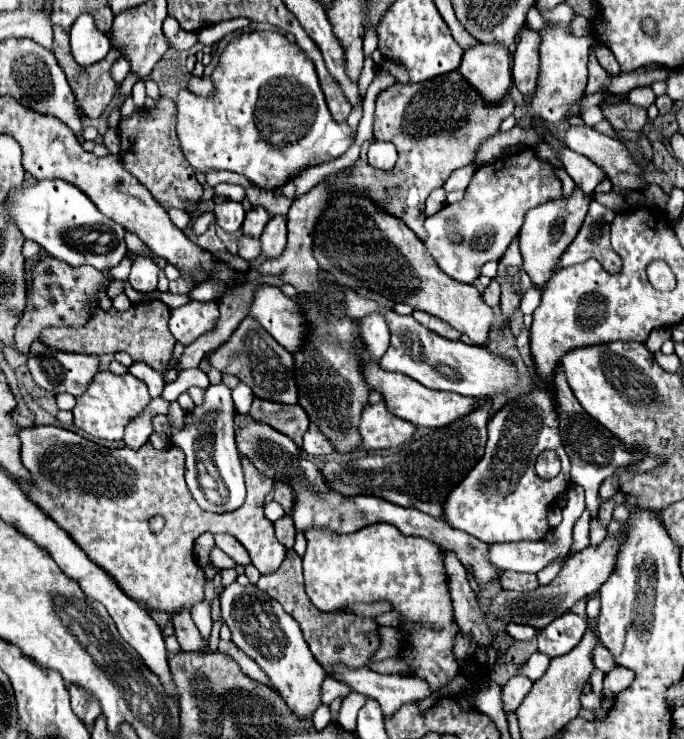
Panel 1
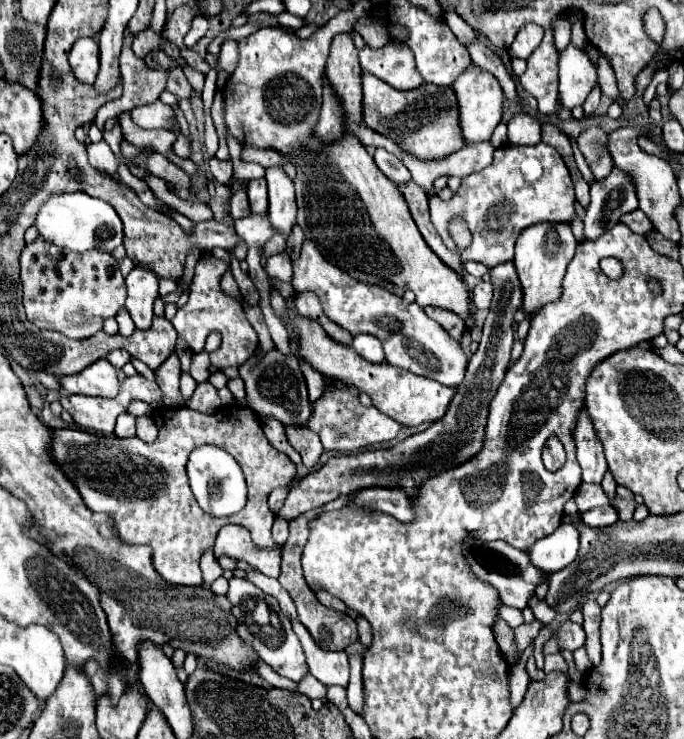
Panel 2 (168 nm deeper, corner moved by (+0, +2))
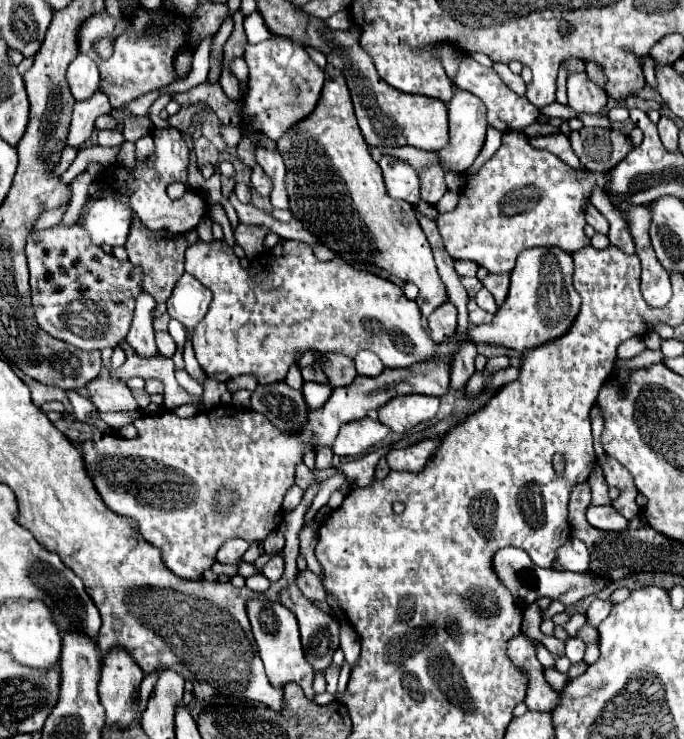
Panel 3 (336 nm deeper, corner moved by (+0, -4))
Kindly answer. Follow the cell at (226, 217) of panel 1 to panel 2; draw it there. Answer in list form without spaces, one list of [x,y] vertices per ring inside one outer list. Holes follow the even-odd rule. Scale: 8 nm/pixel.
[[[236,190],[232,194],[232,210],[230,210],[232,218],[244,218],[244,216],[250,216],[250,202],[248,202],[248,196],[246,196],[246,190]]]

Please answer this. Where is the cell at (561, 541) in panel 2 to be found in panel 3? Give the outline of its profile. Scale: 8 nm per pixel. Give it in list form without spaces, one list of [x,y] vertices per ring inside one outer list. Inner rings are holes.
[[[570,536],[558,550],[556,550],[556,558],[554,564],[558,564],[564,570],[570,572],[586,572],[586,564],[590,560],[590,552],[586,548],[586,544],[582,544],[578,538]]]

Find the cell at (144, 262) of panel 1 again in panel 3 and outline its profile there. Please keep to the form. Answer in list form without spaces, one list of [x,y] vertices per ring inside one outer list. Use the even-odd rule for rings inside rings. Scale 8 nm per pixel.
[[[140,292],[136,298],[132,326],[126,336],[126,342],[136,350],[136,354],[144,358],[150,358],[158,352],[156,342],[154,342],[154,326],[152,326],[154,308],[156,308],[156,300],[148,292]]]

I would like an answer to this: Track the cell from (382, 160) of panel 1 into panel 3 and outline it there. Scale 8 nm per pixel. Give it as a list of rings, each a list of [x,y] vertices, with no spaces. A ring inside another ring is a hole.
[[[382,158],[380,168],[384,174],[386,190],[392,198],[400,198],[410,204],[416,204],[420,200],[418,176],[406,162],[394,158]]]

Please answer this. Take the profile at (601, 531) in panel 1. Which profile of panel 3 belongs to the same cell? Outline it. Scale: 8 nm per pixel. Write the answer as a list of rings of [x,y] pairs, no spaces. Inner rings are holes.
[[[590,506],[586,516],[594,528],[606,532],[618,532],[628,526],[628,520],[622,514],[618,514],[612,506]]]

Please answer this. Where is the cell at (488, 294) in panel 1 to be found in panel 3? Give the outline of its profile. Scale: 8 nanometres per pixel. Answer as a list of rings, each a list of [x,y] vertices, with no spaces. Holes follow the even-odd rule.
[[[482,288],[482,290],[474,296],[474,300],[476,300],[476,304],[478,304],[482,310],[486,310],[486,312],[490,312],[490,314],[496,314],[496,312],[498,312],[496,302],[494,302],[492,294],[490,294],[486,288]]]

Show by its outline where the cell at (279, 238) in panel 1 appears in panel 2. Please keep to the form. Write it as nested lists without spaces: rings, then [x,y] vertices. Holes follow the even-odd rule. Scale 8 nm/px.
[[[282,166],[266,168],[266,180],[268,180],[268,196],[270,196],[268,216],[274,228],[278,228],[284,238],[288,238],[292,232],[292,224],[296,222],[294,184],[286,176]]]

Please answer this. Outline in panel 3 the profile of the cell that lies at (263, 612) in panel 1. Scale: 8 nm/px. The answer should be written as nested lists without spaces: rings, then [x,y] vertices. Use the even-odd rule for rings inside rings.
[[[254,598],[246,602],[246,612],[250,618],[252,634],[254,634],[254,640],[258,644],[258,654],[264,662],[270,684],[274,688],[284,688],[284,684],[296,682],[304,690],[310,690],[314,668],[304,658],[296,616],[288,608],[284,608],[282,604],[270,604],[270,600],[254,600]]]

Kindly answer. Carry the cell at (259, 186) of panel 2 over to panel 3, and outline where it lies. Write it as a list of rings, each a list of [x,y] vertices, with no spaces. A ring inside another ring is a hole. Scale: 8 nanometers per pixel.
[[[256,166],[256,168],[252,170],[252,188],[254,188],[254,192],[260,194],[260,196],[268,196],[270,190],[272,190],[270,178],[262,172],[260,166]]]

